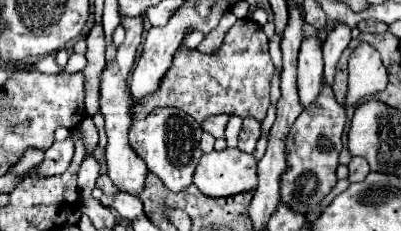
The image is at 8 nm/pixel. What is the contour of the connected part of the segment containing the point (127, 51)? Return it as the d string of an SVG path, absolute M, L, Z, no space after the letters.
M133 17L133 19L123 19L121 25L125 27L125 41L117 47L117 57L113 63L109 63L103 69L101 75L101 113L105 117L105 131L107 131L107 175L111 177L113 185L129 195L139 195L145 189L145 177L147 177L147 167L145 163L135 155L135 151L127 143L127 129L131 125L131 95L125 87L125 79L129 71L135 65L137 49L141 45L141 35L143 35L143 17Z

